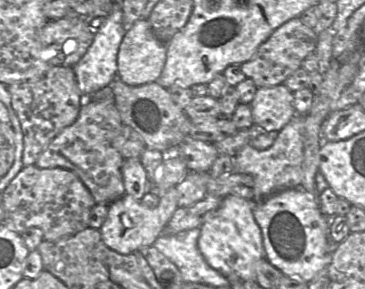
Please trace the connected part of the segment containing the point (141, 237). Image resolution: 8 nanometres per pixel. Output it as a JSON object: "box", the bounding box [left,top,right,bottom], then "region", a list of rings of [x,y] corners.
{"box":[99,186,178,255],"region":[[[176,186],[170,187],[166,191],[158,191],[158,193],[160,201],[155,208],[148,208],[140,200],[128,194],[124,194],[109,204],[106,218],[99,230],[104,244],[123,255],[152,246],[163,233],[164,228],[178,207]]]}

